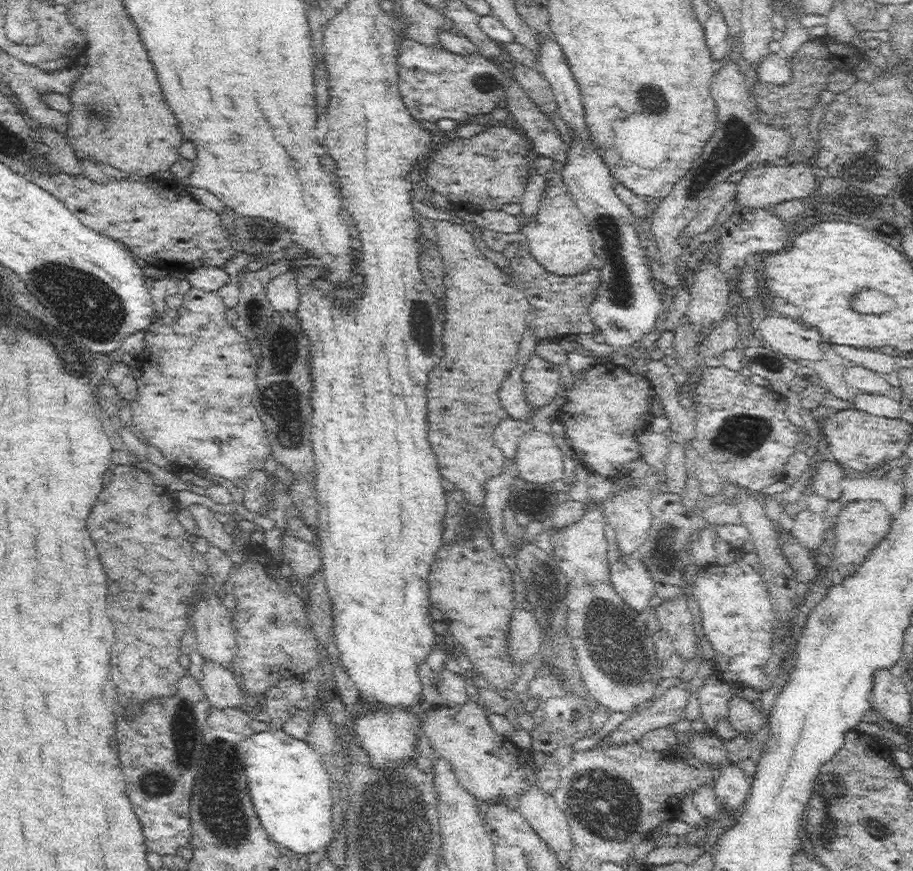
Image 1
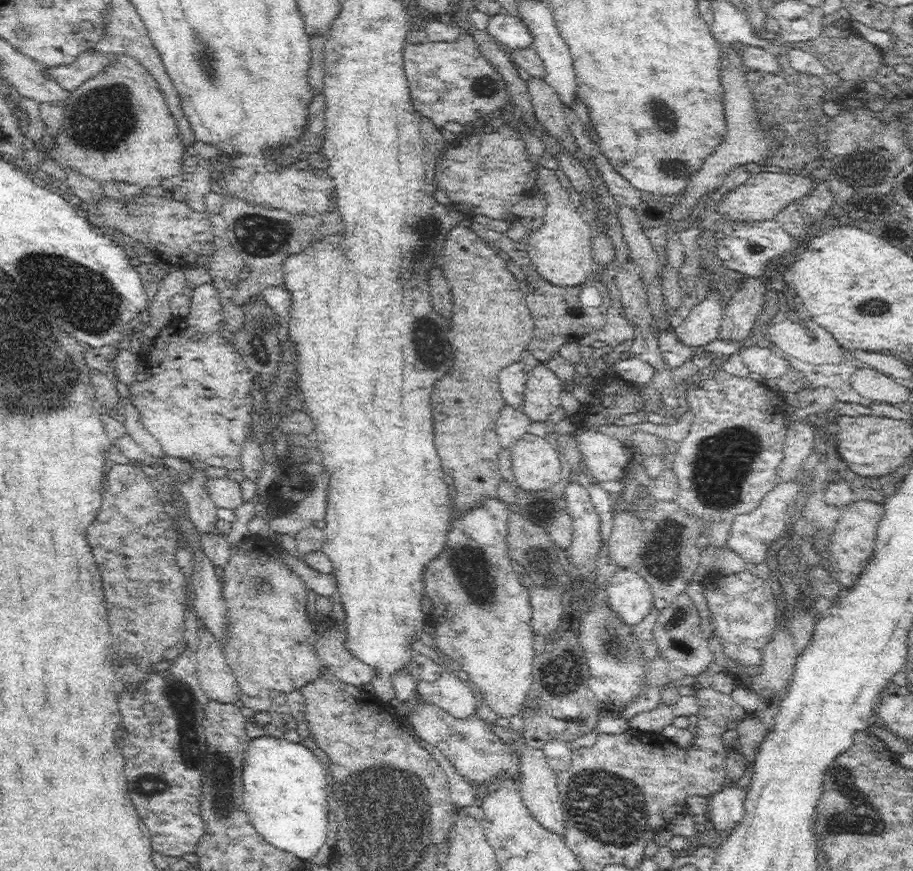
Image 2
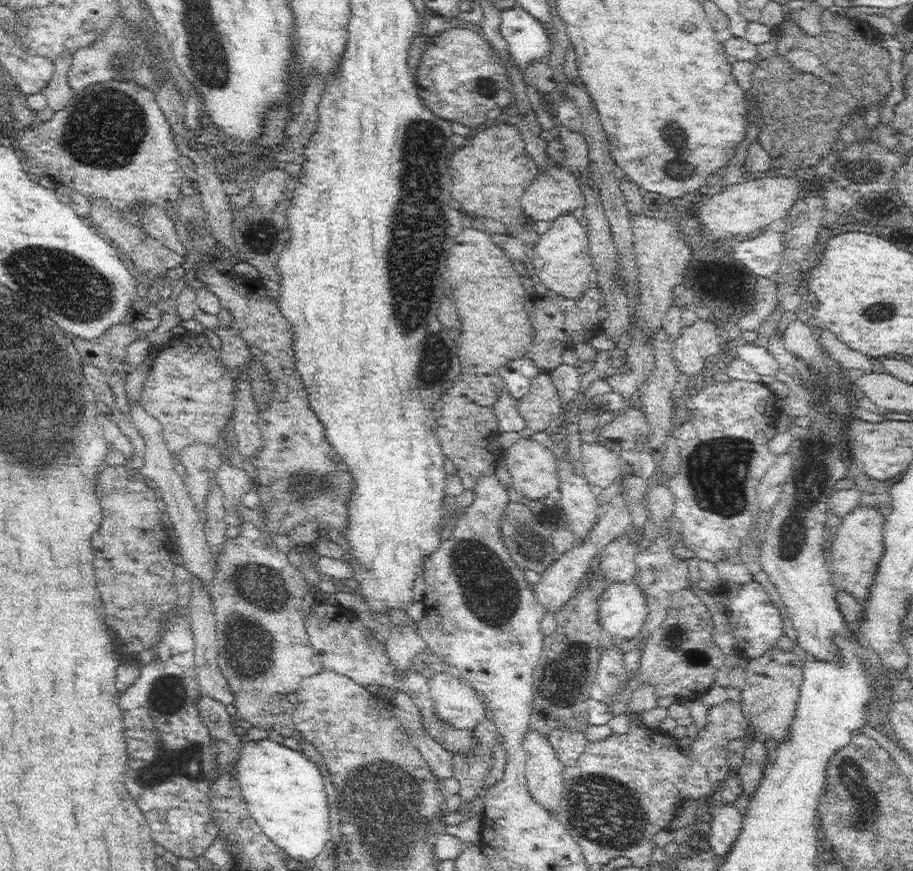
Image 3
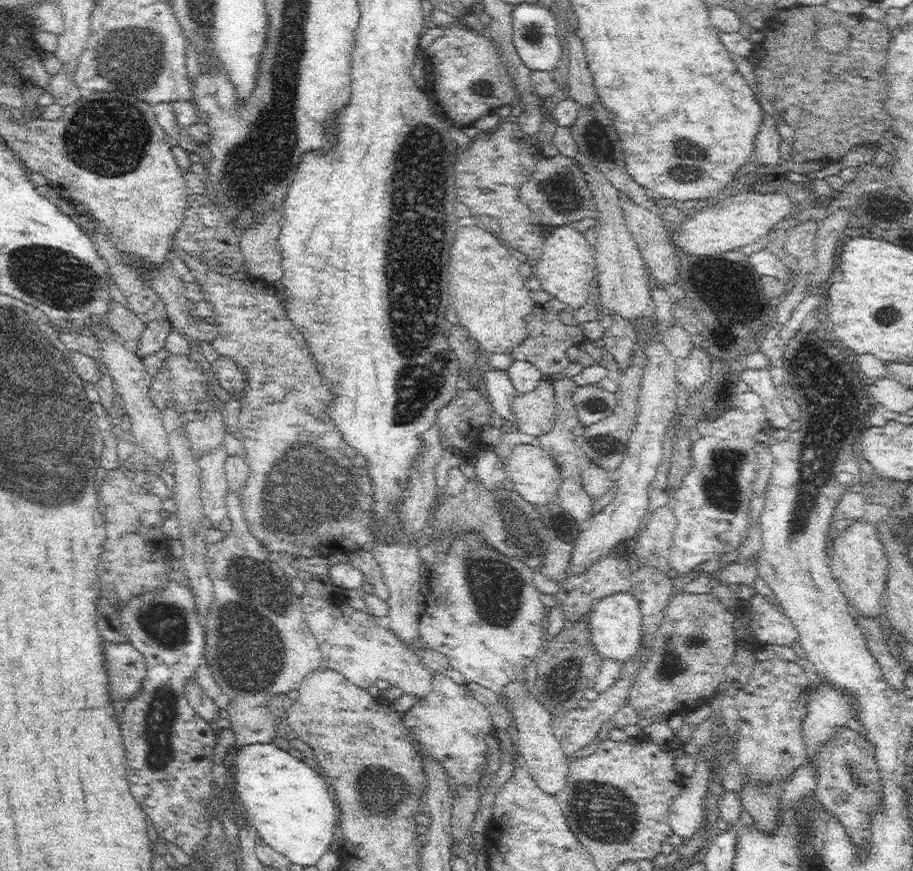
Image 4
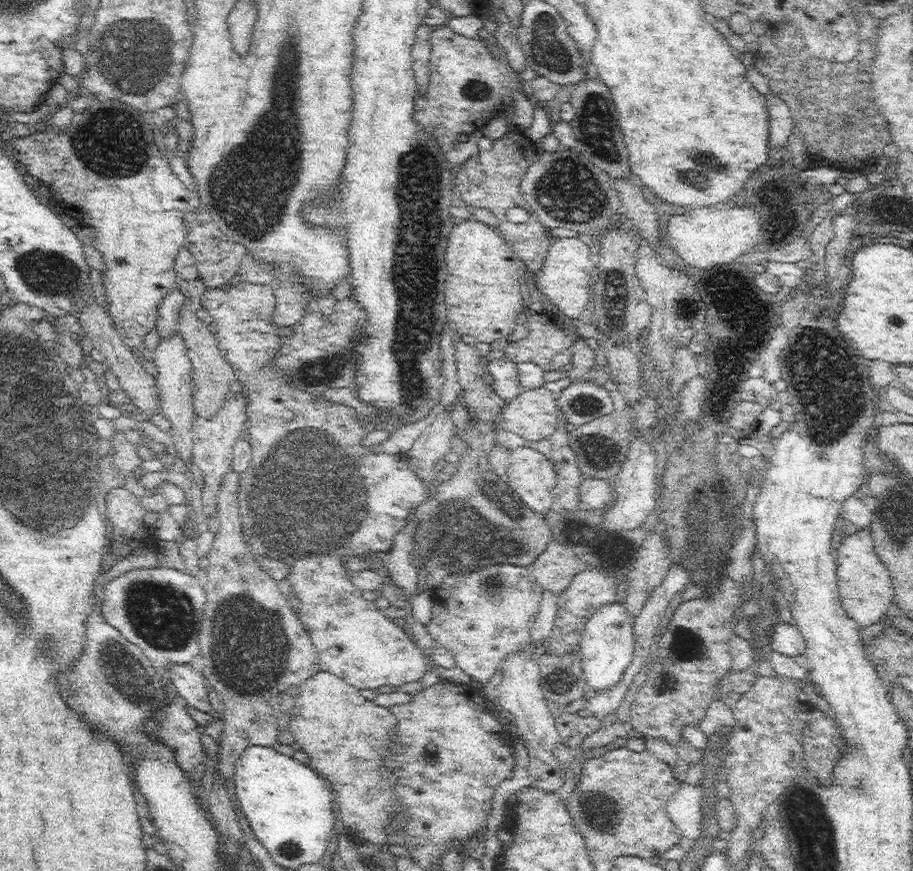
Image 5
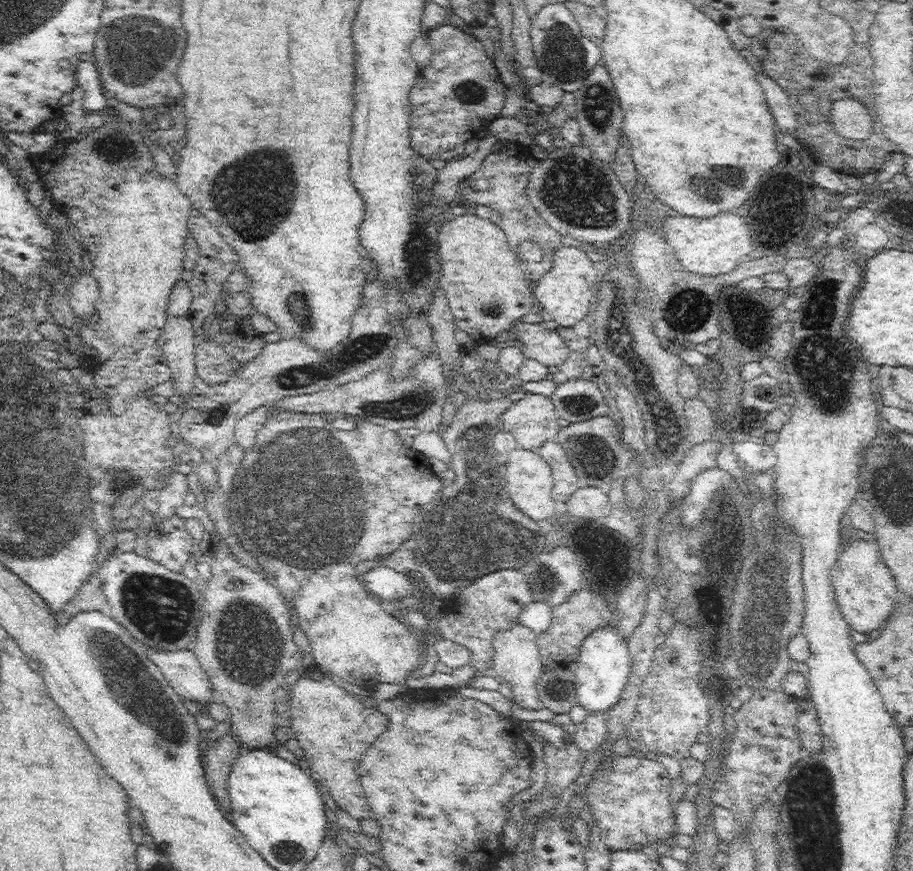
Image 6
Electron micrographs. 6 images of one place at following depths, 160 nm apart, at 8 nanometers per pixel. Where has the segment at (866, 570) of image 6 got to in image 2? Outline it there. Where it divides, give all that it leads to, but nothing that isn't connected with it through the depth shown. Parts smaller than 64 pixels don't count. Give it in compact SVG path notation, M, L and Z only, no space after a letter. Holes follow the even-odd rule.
M863 496L860 500L851 499L844 509L831 532L831 545L826 557L826 565L836 572L839 582L848 587L860 576L864 565L873 556L877 528L880 520L883 519L885 503L878 500L866 500L866 496Z

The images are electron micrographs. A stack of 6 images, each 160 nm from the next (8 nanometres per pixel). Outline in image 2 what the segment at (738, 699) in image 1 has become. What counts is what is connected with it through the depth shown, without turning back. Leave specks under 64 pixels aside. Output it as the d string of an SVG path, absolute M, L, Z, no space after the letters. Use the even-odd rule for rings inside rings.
M744 712L744 716L736 724L736 730L741 744L740 749L749 762L752 763L755 760L756 753L758 753L760 743L768 734L768 730L758 717L758 712Z

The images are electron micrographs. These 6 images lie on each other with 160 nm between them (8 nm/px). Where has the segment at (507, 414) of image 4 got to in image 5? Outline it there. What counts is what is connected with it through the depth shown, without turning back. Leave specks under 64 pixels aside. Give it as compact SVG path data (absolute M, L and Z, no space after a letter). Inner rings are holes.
M493 358L486 366L486 372L492 378L490 386L503 402L501 411L520 393L515 365L510 359Z

